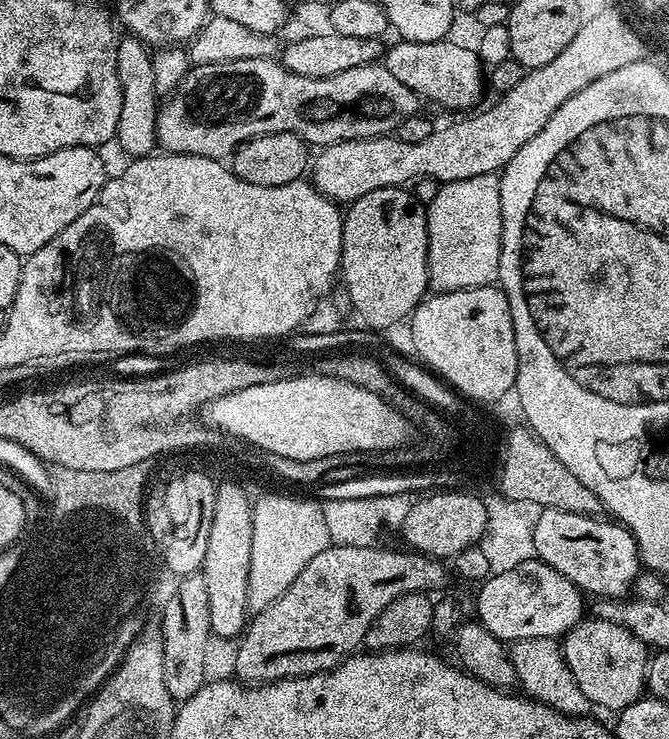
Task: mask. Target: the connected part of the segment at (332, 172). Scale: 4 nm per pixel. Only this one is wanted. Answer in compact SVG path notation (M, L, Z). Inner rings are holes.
M596 12L589 20L587 17L558 58L546 62L546 66L527 69L518 86L503 93L500 101L485 112L456 120L445 128L433 127L430 138L422 142L402 142L399 135L389 134L323 145L310 164L311 183L327 200L347 206L362 194L370 194L370 190L398 188L421 178L449 184L462 178L478 178L478 174L499 173L542 126L552 123L554 110L562 102L574 98L578 90L586 90L590 82L638 62L633 25L616 12Z

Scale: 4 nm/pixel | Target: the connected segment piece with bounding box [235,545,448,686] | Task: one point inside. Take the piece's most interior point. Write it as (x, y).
(318, 622)

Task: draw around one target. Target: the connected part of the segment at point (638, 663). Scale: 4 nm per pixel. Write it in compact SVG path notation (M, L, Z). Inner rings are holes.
M585 618L564 635L562 647L566 666L574 674L579 689L597 709L609 708L612 714L618 714L645 695L650 649L630 634L630 630L614 626L614 622Z

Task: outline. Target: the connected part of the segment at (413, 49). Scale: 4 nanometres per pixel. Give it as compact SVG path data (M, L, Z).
M452 38L425 44L400 40L385 51L382 63L394 78L398 78L398 82L402 82L402 86L416 93L421 101L433 100L444 108L468 108L478 103L480 95L486 91L486 72L477 49L455 44Z

